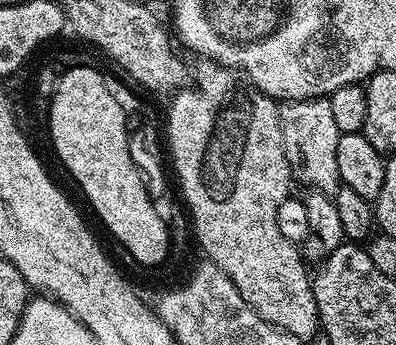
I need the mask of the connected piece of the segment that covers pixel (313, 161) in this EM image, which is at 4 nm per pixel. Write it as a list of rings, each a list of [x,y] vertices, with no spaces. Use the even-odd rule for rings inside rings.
[[[312,97],[306,101],[287,101],[280,106],[281,130],[283,131],[283,151],[287,155],[289,172],[297,177],[309,189],[322,189],[324,193],[333,195],[341,188],[339,162],[335,160],[335,150],[339,147],[341,132],[335,127],[335,115],[331,111],[328,97]]]

